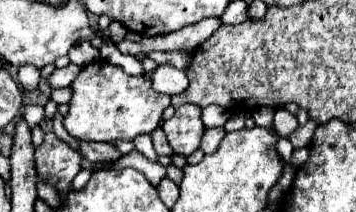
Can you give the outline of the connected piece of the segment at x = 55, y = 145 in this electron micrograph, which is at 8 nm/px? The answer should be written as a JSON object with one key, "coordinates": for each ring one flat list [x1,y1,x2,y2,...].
{"coordinates":[[47,133,43,145,35,151,35,167,49,185,59,193,67,193,73,189,73,177,81,171,81,155,57,139,55,133]]}

